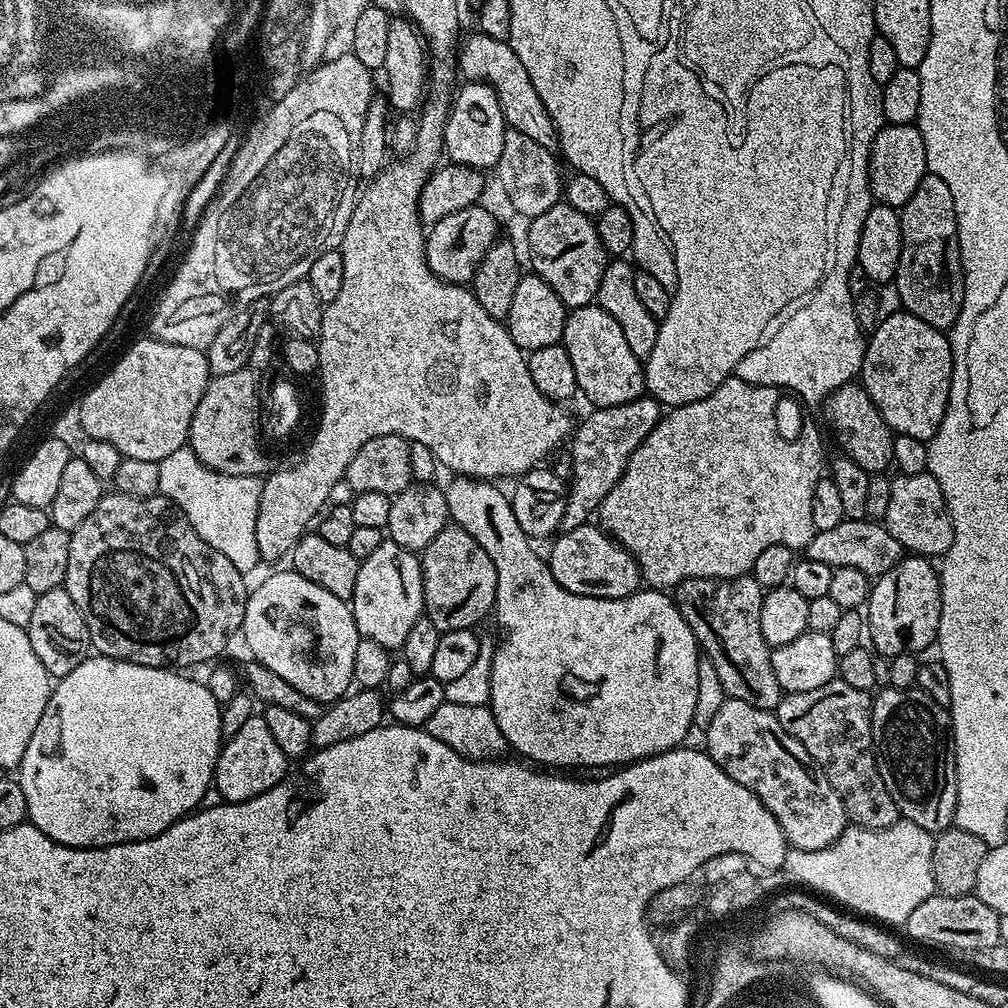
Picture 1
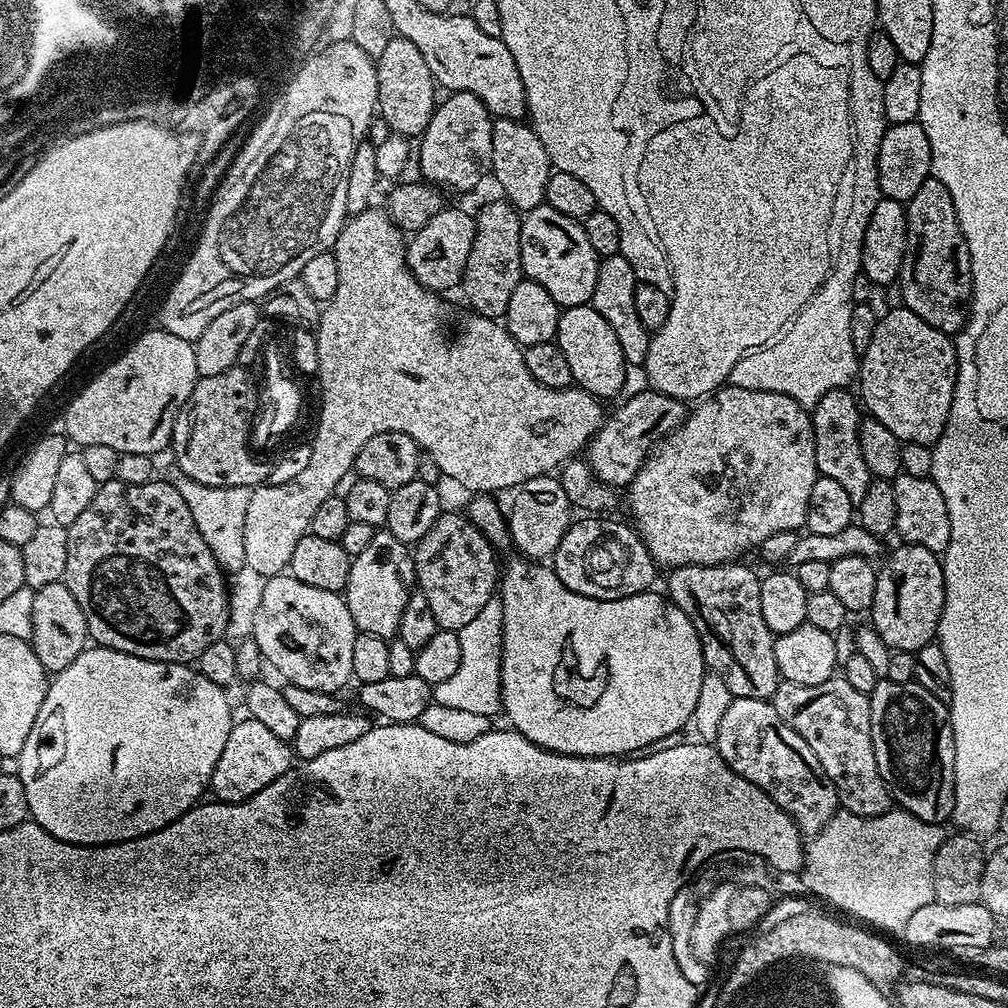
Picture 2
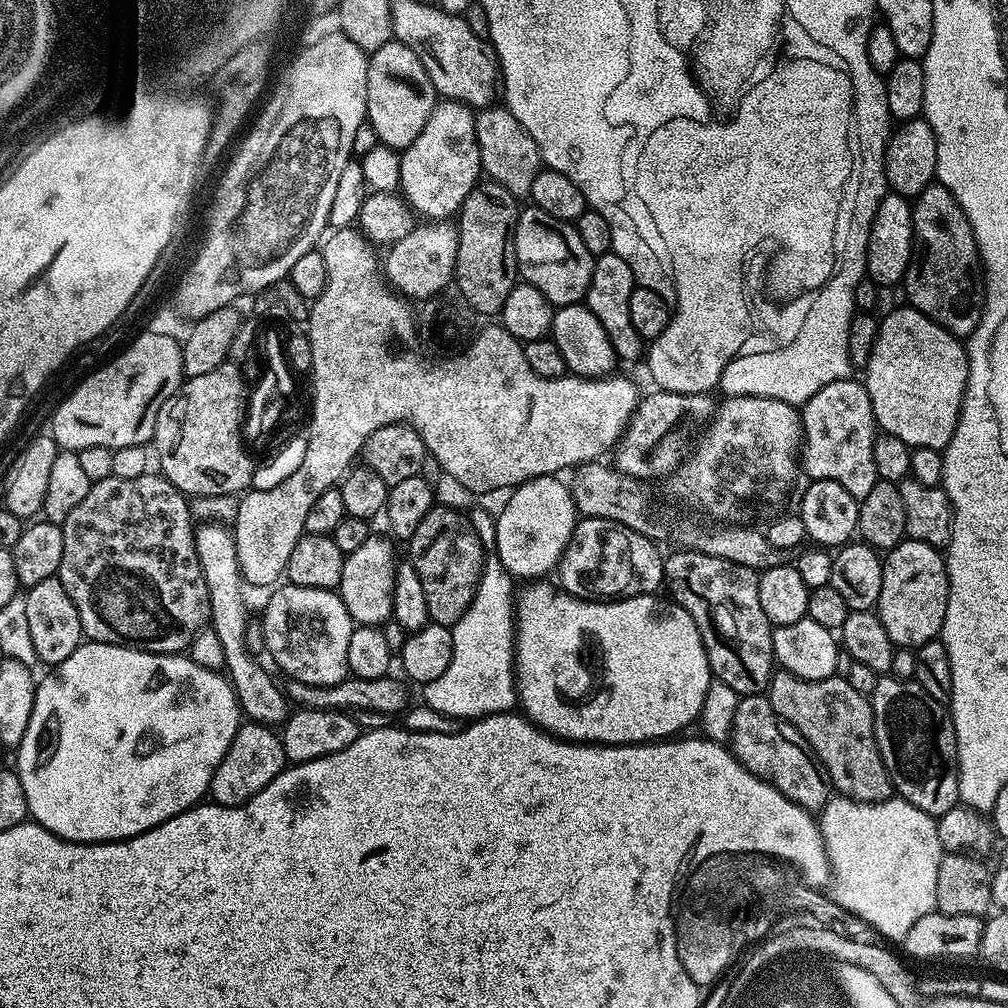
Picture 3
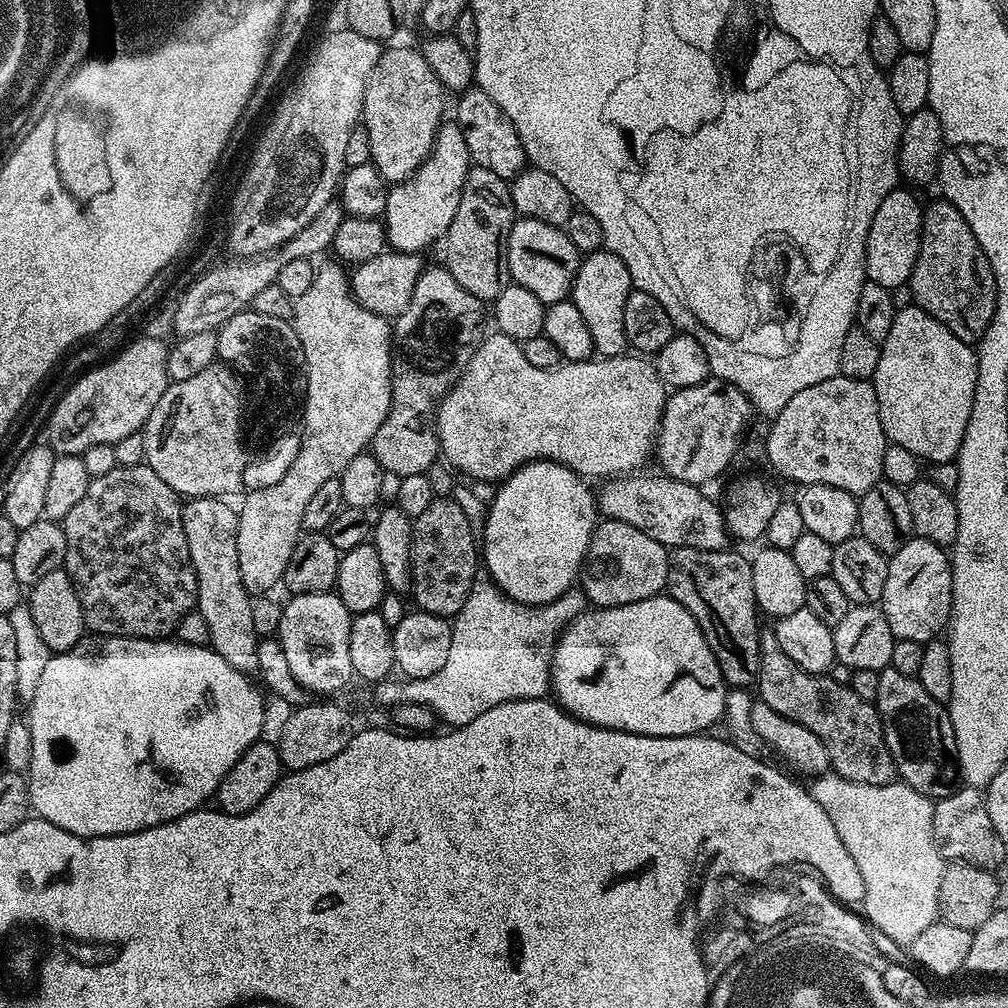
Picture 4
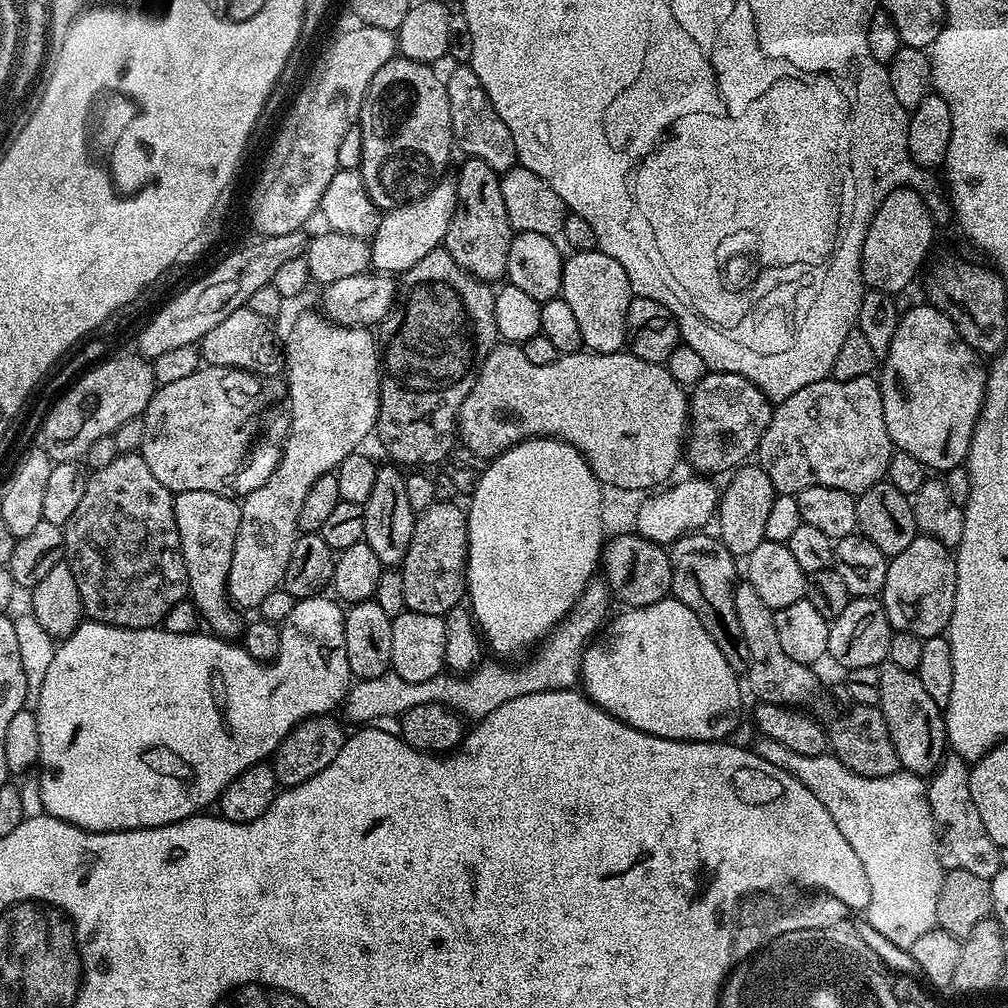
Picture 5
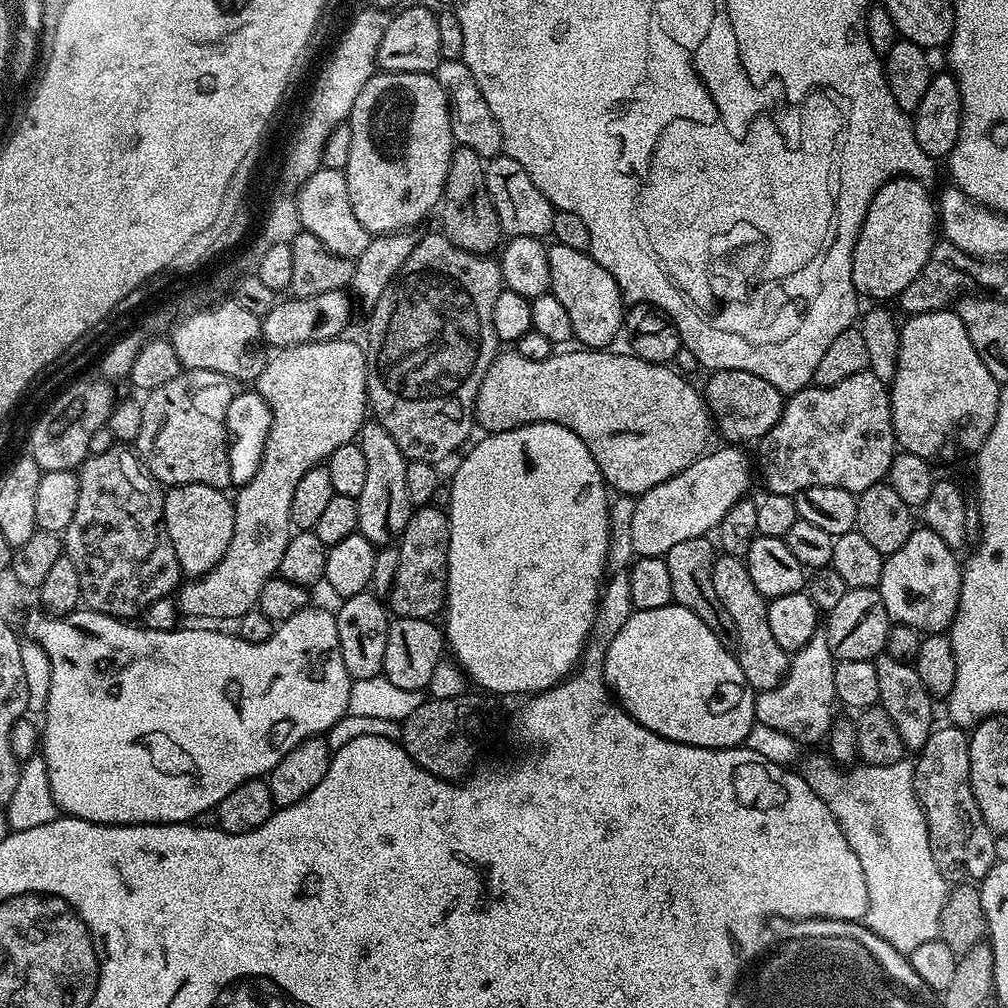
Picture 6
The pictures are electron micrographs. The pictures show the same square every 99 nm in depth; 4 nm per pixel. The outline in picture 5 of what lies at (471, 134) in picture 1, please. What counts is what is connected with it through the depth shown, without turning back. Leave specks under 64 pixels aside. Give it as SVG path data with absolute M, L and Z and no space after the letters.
M441 178L429 192L416 200L409 200L402 206L387 209L378 222L378 230L370 238L372 268L385 274L403 274L410 270L410 266L414 266L414 262L426 258L426 254L441 247L455 205L455 179Z

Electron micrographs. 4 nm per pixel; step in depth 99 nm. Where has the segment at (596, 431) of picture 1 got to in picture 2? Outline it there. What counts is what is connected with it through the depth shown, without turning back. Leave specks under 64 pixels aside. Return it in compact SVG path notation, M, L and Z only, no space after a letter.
M655 390L647 391L634 393L613 416L611 413L586 445L587 464L596 478L612 489L620 490L632 483L654 447L652 431L659 424L661 433L667 434L684 422L686 408L681 401Z

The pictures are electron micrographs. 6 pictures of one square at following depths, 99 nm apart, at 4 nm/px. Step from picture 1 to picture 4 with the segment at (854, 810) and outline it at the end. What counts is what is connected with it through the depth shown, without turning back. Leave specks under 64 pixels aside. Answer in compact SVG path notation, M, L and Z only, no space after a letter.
M772 630L760 633L760 676L755 687L760 688L759 703L818 734L822 746L826 746L831 771L866 786L886 786L897 779L894 758L886 746L875 703L858 698L851 686L839 685L828 674L802 670L802 666L782 654L782 646L778 646Z

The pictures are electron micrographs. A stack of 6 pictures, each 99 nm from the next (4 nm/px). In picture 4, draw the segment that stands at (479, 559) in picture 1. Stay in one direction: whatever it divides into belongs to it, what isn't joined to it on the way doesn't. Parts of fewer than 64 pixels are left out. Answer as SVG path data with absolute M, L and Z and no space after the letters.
M434 498L423 514L412 520L412 590L411 599L416 599L415 607L435 616L455 618L466 603L472 583L478 573L478 537L470 528L469 519L462 514L462 507L451 498Z

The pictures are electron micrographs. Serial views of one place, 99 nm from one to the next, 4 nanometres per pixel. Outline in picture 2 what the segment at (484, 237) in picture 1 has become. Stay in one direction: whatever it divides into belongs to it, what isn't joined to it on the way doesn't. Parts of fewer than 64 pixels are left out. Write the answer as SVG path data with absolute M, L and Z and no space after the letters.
M446 206L434 214L434 218L419 228L406 244L408 268L417 282L437 294L444 294L447 288L455 289L464 274L466 258L470 258L470 246L474 246L475 233L476 218L471 211L468 213Z

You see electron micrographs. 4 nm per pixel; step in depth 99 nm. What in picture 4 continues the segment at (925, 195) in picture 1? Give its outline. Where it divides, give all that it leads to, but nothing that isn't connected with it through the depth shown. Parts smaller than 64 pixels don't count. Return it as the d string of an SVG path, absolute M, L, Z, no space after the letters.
M939 198L923 209L922 234L918 258L910 281L915 307L926 310L942 322L962 342L975 345L983 341L996 313L996 275L974 238L974 230L962 218L958 206Z

